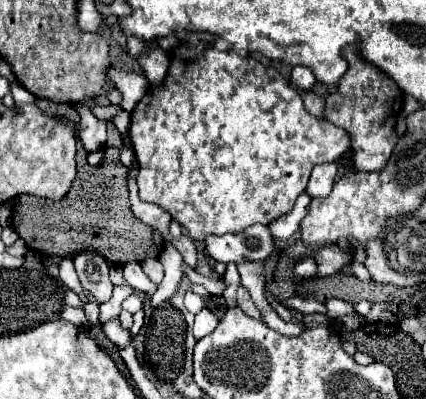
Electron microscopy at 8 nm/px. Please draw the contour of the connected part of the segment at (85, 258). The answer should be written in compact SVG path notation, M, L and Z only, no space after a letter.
M86 251L86 253L78 253L74 255L74 265L76 265L76 273L82 281L82 287L94 295L96 301L106 303L112 297L112 281L108 277L108 263L106 259L102 259L102 255Z

